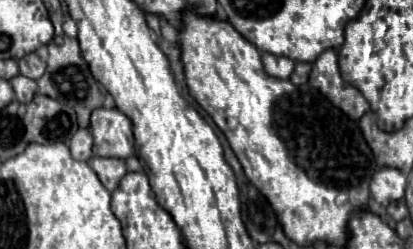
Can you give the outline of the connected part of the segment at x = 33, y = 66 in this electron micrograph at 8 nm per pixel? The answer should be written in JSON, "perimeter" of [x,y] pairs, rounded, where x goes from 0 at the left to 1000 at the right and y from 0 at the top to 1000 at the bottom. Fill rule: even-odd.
{"perimeter":[[[68,217],[68,225],[48,233],[44,265],[48,265],[48,297],[63,313],[77,313],[77,321],[92,321],[111,281],[111,257],[87,217]]]}

